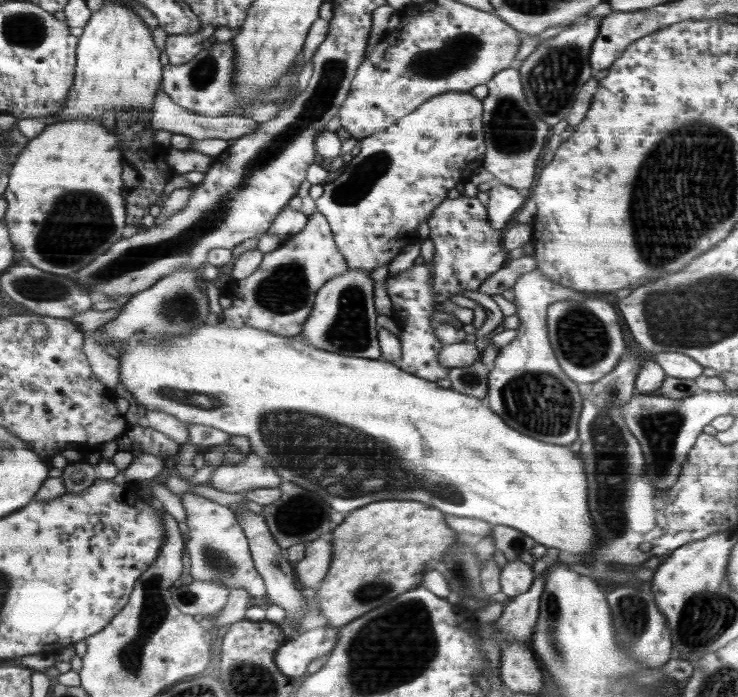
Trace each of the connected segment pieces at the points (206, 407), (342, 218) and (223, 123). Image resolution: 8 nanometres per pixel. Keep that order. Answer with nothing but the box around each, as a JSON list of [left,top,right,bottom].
[[110,322,598,560],[315,91,485,270],[150,87,258,140]]

